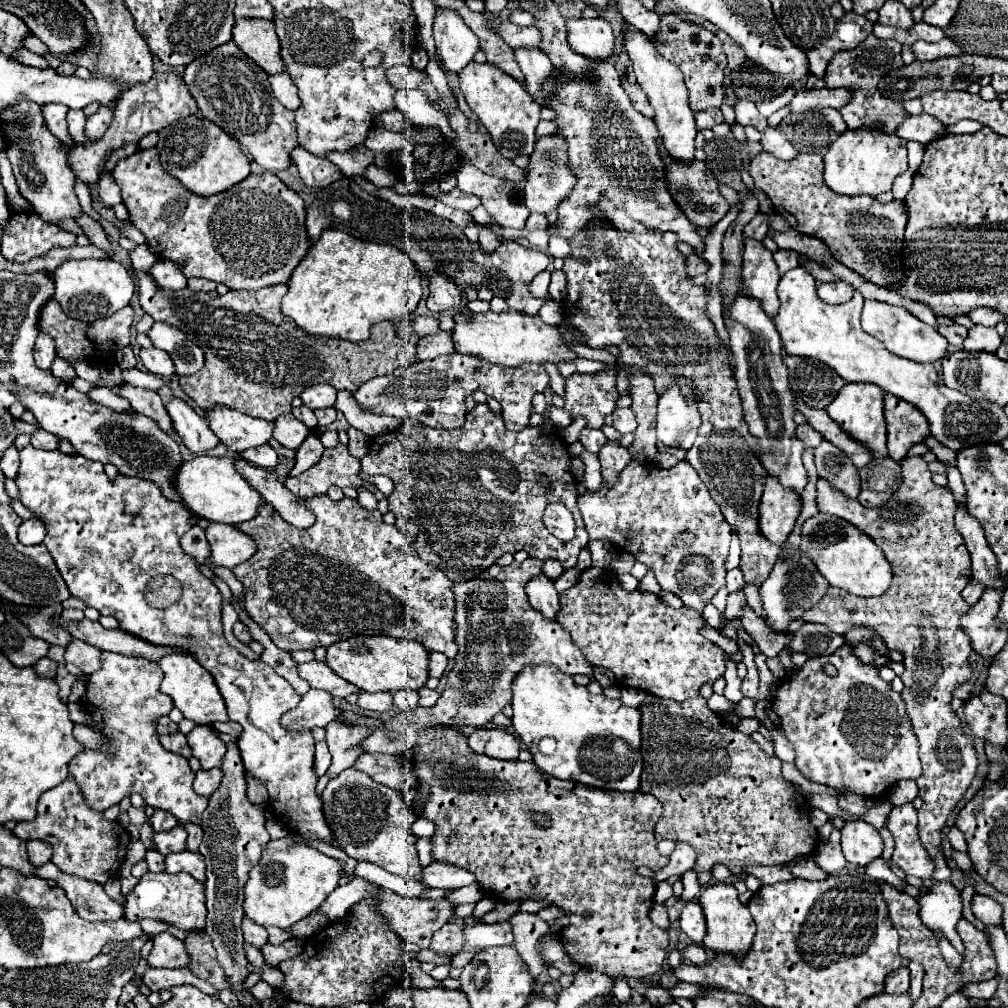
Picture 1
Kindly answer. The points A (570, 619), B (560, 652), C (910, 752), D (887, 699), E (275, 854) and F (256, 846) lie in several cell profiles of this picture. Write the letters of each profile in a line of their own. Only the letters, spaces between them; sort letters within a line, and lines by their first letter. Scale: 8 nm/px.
A
B
C D
E
F

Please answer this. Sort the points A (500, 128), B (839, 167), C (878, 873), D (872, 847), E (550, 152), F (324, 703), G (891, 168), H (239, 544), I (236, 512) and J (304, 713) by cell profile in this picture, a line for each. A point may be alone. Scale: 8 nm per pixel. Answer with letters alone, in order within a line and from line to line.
A
B G
C
D
E
F J
H
I

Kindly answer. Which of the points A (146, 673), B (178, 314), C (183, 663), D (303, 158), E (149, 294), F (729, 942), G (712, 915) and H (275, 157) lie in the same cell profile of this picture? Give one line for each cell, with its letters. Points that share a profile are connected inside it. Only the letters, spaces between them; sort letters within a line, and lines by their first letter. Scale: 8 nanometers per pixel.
A
B E
C
D
F G
H

